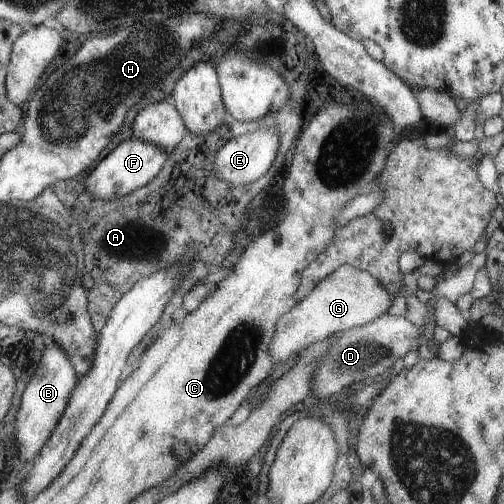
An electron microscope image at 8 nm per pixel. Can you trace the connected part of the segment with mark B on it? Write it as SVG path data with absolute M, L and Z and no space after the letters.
M48 339L40 366L24 390L22 406L16 416L16 420L18 420L16 422L16 438L18 438L18 444L22 442L22 448L20 448L22 460L30 460L32 456L35 460L39 452L47 445L47 441L59 425L59 421L79 385L79 380L80 376L76 373L71 357L65 352L65 349L54 340Z

